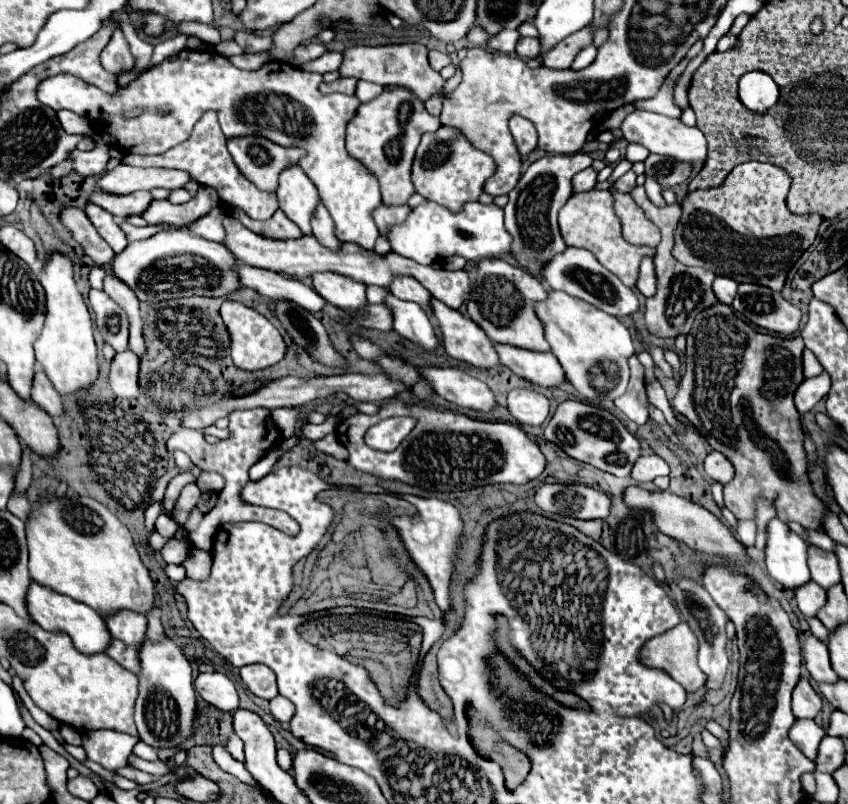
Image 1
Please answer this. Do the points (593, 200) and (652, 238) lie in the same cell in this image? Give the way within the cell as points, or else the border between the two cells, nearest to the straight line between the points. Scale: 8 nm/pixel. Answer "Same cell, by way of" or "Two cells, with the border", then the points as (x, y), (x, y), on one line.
Two cells, with the border (611, 190), (616, 215), (618, 215), (622, 222), (624, 239), (634, 245), (657, 248)

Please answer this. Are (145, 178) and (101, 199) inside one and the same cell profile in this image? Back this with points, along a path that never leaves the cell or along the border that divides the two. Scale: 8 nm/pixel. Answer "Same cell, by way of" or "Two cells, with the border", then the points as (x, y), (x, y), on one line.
Two cells, with the border (96, 190), (101, 191), (102, 193), (112, 195), (129, 195), (133, 192), (141, 190), (152, 192)

